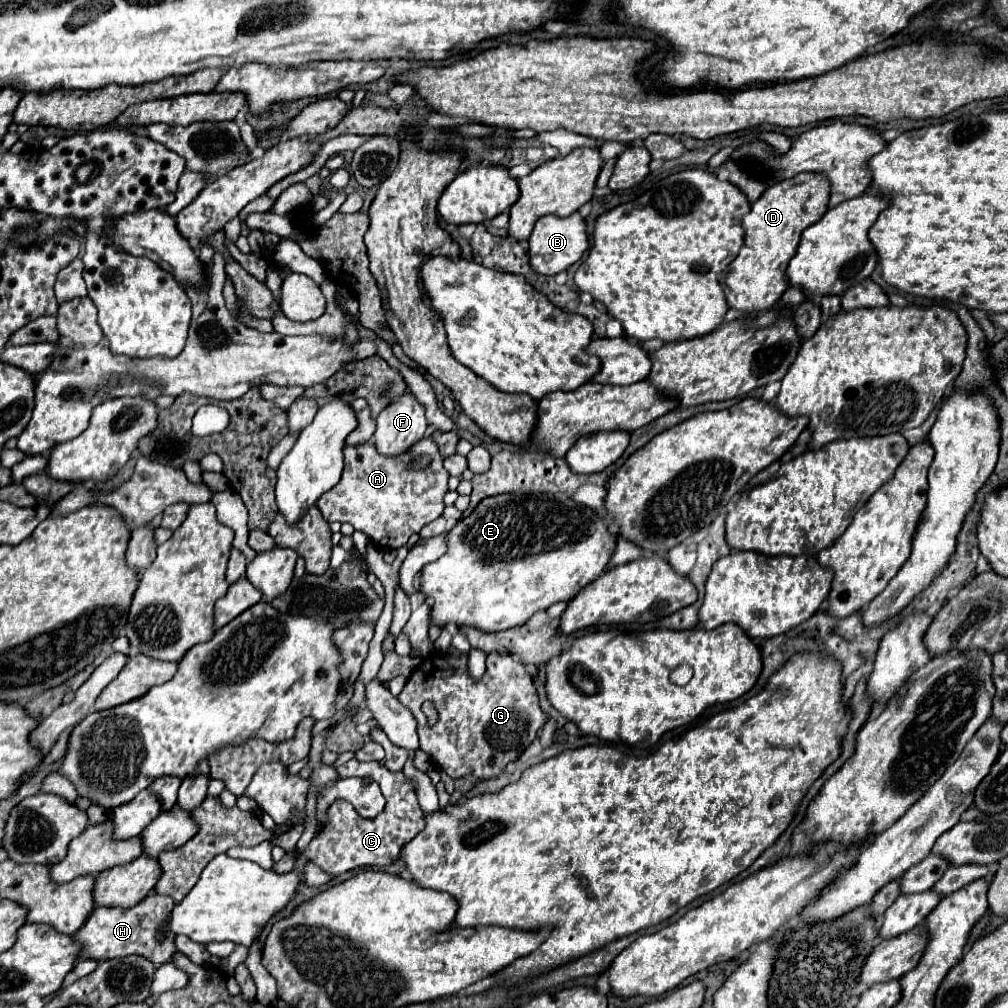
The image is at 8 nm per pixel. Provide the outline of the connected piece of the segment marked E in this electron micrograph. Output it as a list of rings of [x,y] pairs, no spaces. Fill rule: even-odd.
[[[499,494],[489,496],[477,508],[461,518],[447,532],[447,554],[423,566],[419,572],[419,592],[431,600],[431,626],[457,624],[471,626],[483,632],[501,632],[525,624],[535,612],[549,608],[555,602],[569,600],[583,586],[603,574],[615,550],[615,536],[607,530],[601,516],[571,498],[553,496],[519,496]]]

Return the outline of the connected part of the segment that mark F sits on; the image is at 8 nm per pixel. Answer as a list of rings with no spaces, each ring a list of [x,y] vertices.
[[[403,394],[391,402],[377,418],[373,444],[383,456],[405,454],[425,436],[425,408],[411,394]]]

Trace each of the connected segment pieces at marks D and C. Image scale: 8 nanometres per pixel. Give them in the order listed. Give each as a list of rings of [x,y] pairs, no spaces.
[[[797,174],[795,178],[775,182],[759,200],[751,204],[751,210],[743,216],[745,242],[731,262],[725,278],[725,296],[729,308],[743,316],[755,316],[771,310],[781,294],[787,290],[785,268],[795,256],[799,238],[807,226],[827,212],[829,182],[823,174]]]
[[[355,758],[339,766],[337,772],[339,776],[371,776],[375,782],[379,782],[387,804],[379,816],[363,818],[349,802],[335,800],[327,808],[325,824],[309,842],[309,846],[301,852],[301,856],[305,856],[309,862],[313,862],[331,876],[339,876],[359,866],[389,866],[399,858],[401,846],[409,842],[425,824],[423,810],[419,808],[411,782],[403,776],[403,772],[391,772],[379,762],[359,762]]]

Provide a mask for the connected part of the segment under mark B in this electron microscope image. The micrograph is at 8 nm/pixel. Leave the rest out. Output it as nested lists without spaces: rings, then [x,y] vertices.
[[[577,212],[567,218],[543,216],[537,220],[537,224],[531,232],[531,238],[529,238],[529,262],[537,274],[555,276],[563,270],[567,270],[571,264],[575,264],[583,256],[587,246],[589,246],[589,242],[587,242],[585,220]]]

